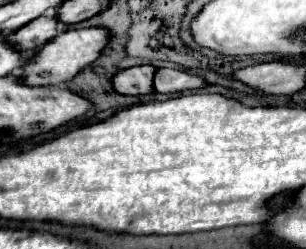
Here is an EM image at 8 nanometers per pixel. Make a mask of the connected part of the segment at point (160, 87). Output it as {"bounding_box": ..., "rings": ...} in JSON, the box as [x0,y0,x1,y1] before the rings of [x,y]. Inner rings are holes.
{"bounding_box":[154,67,206,93],"rings":[[[162,67],[158,69],[154,77],[154,91],[156,93],[182,93],[190,89],[200,89],[206,87],[206,79],[194,73],[188,73],[184,69],[172,69],[172,67]]]}

